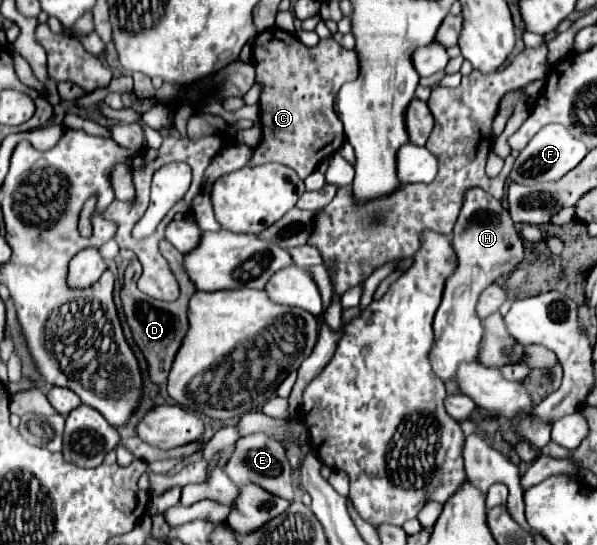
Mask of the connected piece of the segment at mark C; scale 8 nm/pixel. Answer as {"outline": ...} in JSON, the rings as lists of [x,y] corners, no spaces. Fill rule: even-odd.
{"outline":[[[280,27],[266,29],[256,35],[252,45],[252,61],[256,67],[256,81],[264,85],[260,95],[260,125],[262,125],[262,141],[254,149],[252,159],[248,161],[250,167],[264,165],[264,163],[282,163],[292,167],[300,179],[306,179],[320,161],[332,157],[346,141],[342,133],[342,123],[334,111],[334,99],[338,89],[346,81],[354,81],[358,77],[358,55],[356,51],[348,51],[340,47],[332,37],[320,39],[316,47],[306,47],[294,33],[282,31]],[[322,111],[326,119],[314,119],[314,115]]]}

